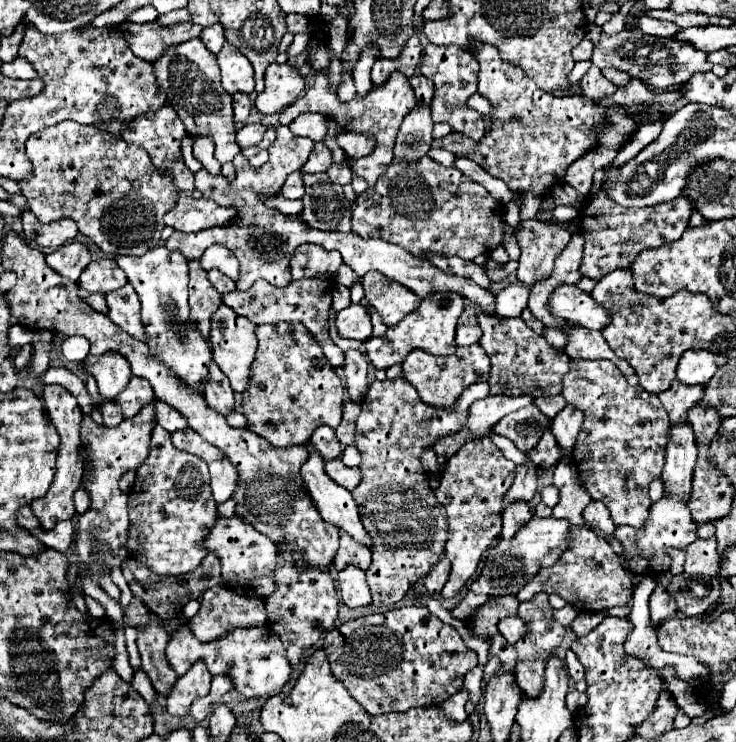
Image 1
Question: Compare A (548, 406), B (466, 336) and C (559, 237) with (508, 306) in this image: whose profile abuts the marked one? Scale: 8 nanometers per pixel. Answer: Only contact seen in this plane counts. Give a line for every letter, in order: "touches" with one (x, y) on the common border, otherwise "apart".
A: apart
B: apart
C: touches (524, 284)

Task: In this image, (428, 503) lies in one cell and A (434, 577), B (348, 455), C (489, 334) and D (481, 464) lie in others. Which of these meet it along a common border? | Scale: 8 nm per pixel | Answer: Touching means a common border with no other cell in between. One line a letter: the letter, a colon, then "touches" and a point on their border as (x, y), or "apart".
A: touches (433, 566)
B: touches (359, 453)
C: touches (489, 388)
D: touches (446, 519)

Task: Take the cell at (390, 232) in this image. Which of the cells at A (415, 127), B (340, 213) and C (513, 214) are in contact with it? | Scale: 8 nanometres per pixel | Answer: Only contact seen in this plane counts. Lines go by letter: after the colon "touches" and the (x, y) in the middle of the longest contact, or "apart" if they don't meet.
A: touches (409, 159)
B: touches (351, 217)
C: touches (503, 217)

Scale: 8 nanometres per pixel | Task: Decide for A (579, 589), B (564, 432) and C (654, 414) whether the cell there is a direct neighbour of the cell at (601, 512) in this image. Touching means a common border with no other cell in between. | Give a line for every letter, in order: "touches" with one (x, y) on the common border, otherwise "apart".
A: touches (592, 527)
B: apart
C: touches (608, 510)

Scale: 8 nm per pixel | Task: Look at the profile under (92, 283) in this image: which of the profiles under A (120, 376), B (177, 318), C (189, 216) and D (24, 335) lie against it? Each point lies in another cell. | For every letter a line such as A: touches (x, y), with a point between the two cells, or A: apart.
A: apart
B: touches (121, 269)
C: apart
D: apart

